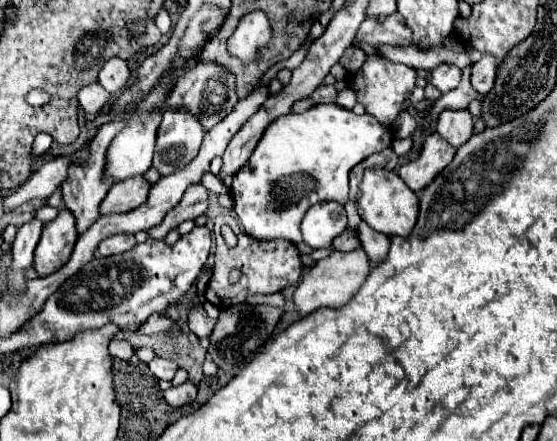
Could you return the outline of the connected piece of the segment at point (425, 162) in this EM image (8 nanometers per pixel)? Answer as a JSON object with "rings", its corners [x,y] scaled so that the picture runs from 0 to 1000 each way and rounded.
{"rings":[[[777,299],[763,313],[752,358],[716,381],[716,399],[741,435],[756,435],[799,376],[806,376],[817,345],[820,336],[806,331],[785,299]]]}

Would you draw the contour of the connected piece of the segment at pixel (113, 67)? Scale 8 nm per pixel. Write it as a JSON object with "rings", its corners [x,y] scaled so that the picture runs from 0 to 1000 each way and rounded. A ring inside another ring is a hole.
{"rings":[[[199,132],[199,136],[185,150],[185,159],[178,163],[178,190],[181,190],[192,209],[203,213],[203,209],[224,200],[232,172],[235,172],[235,159],[232,159],[228,141],[217,136],[217,132]]]}

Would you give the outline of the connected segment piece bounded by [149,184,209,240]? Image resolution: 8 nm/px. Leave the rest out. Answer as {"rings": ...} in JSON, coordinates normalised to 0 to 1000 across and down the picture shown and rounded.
{"rings":[[[361,417],[339,422],[336,435],[329,440],[325,458],[293,494],[293,503],[285,512],[275,512],[268,522],[268,535],[278,544],[293,544],[300,535],[300,526],[318,517],[325,503],[361,490],[372,476],[372,454],[375,454],[375,435]]]}

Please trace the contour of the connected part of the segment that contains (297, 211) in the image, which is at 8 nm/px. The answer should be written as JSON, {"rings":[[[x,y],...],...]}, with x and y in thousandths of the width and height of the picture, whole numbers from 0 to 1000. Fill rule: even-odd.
{"rings":[[[569,236],[540,259],[515,259],[497,268],[483,281],[472,313],[465,317],[458,345],[451,349],[447,367],[422,395],[415,417],[415,444],[422,458],[422,485],[443,531],[465,544],[487,544],[487,540],[512,540],[530,553],[544,544],[540,535],[540,499],[548,481],[566,458],[623,458],[627,440],[627,385],[655,363],[659,354],[684,345],[702,331],[706,308],[695,290],[688,290],[677,268],[666,259],[641,263],[630,249],[619,249],[605,236]]]}

